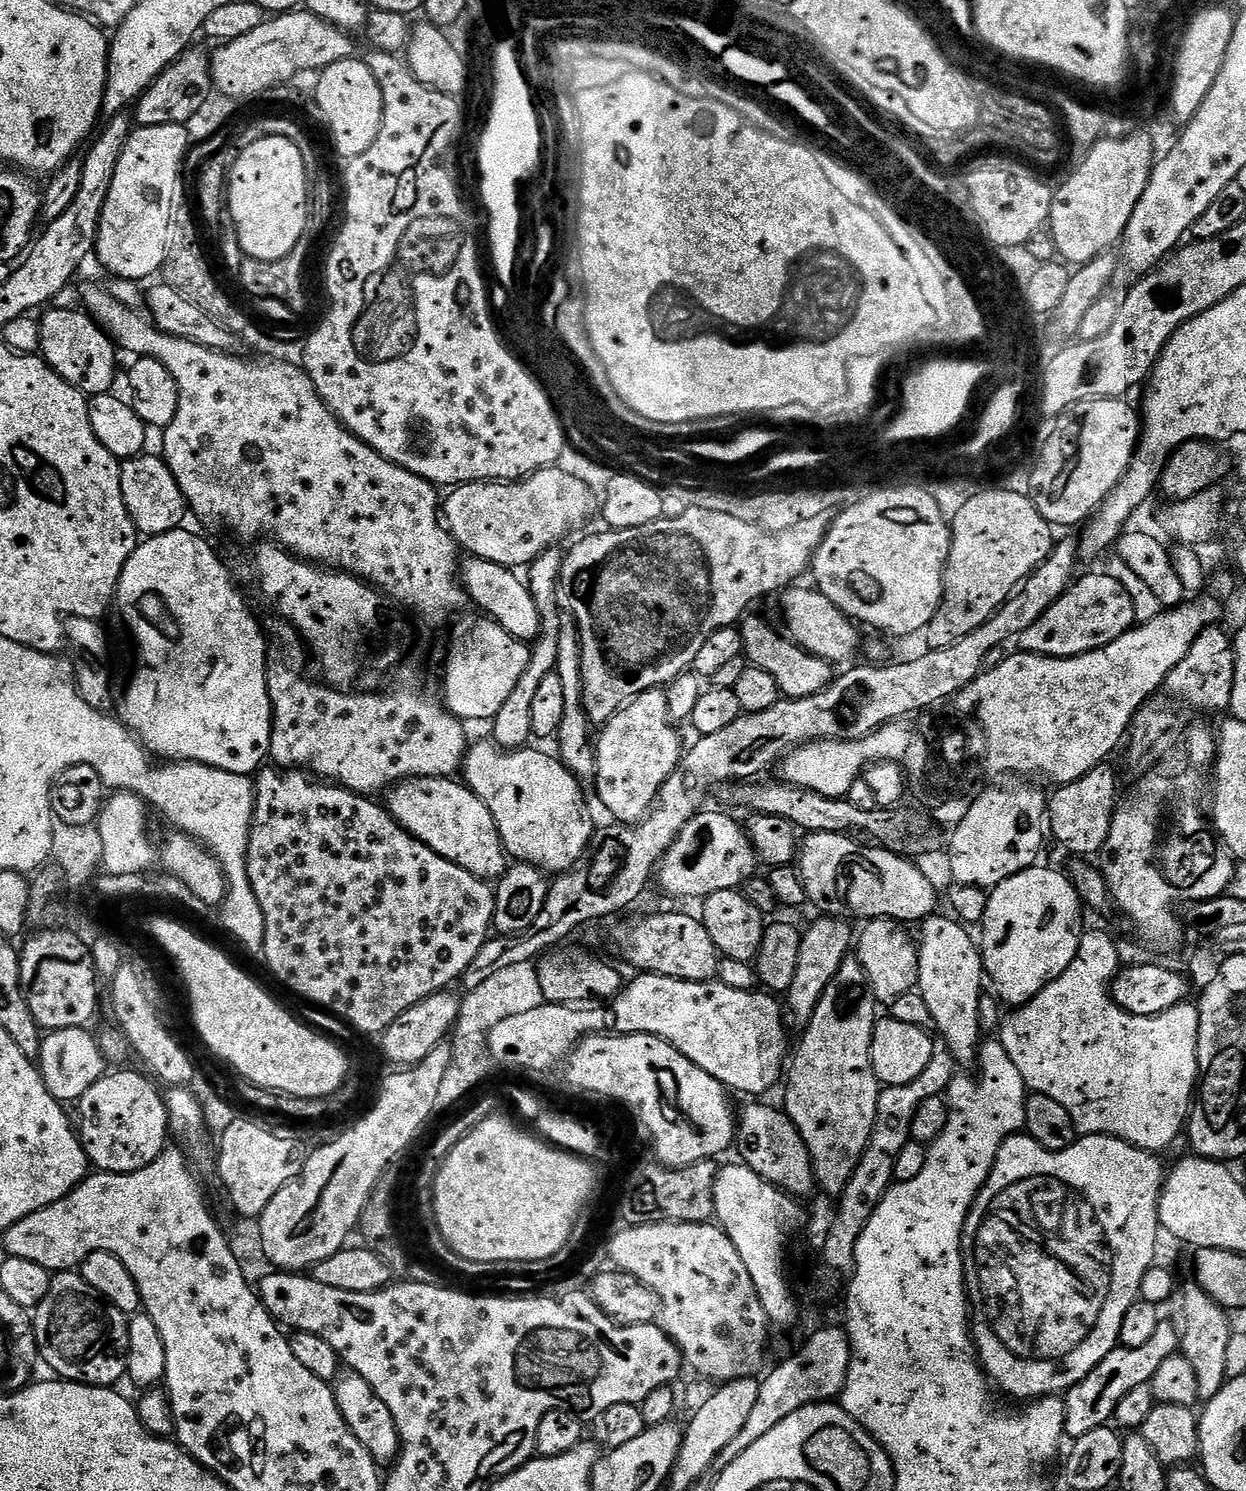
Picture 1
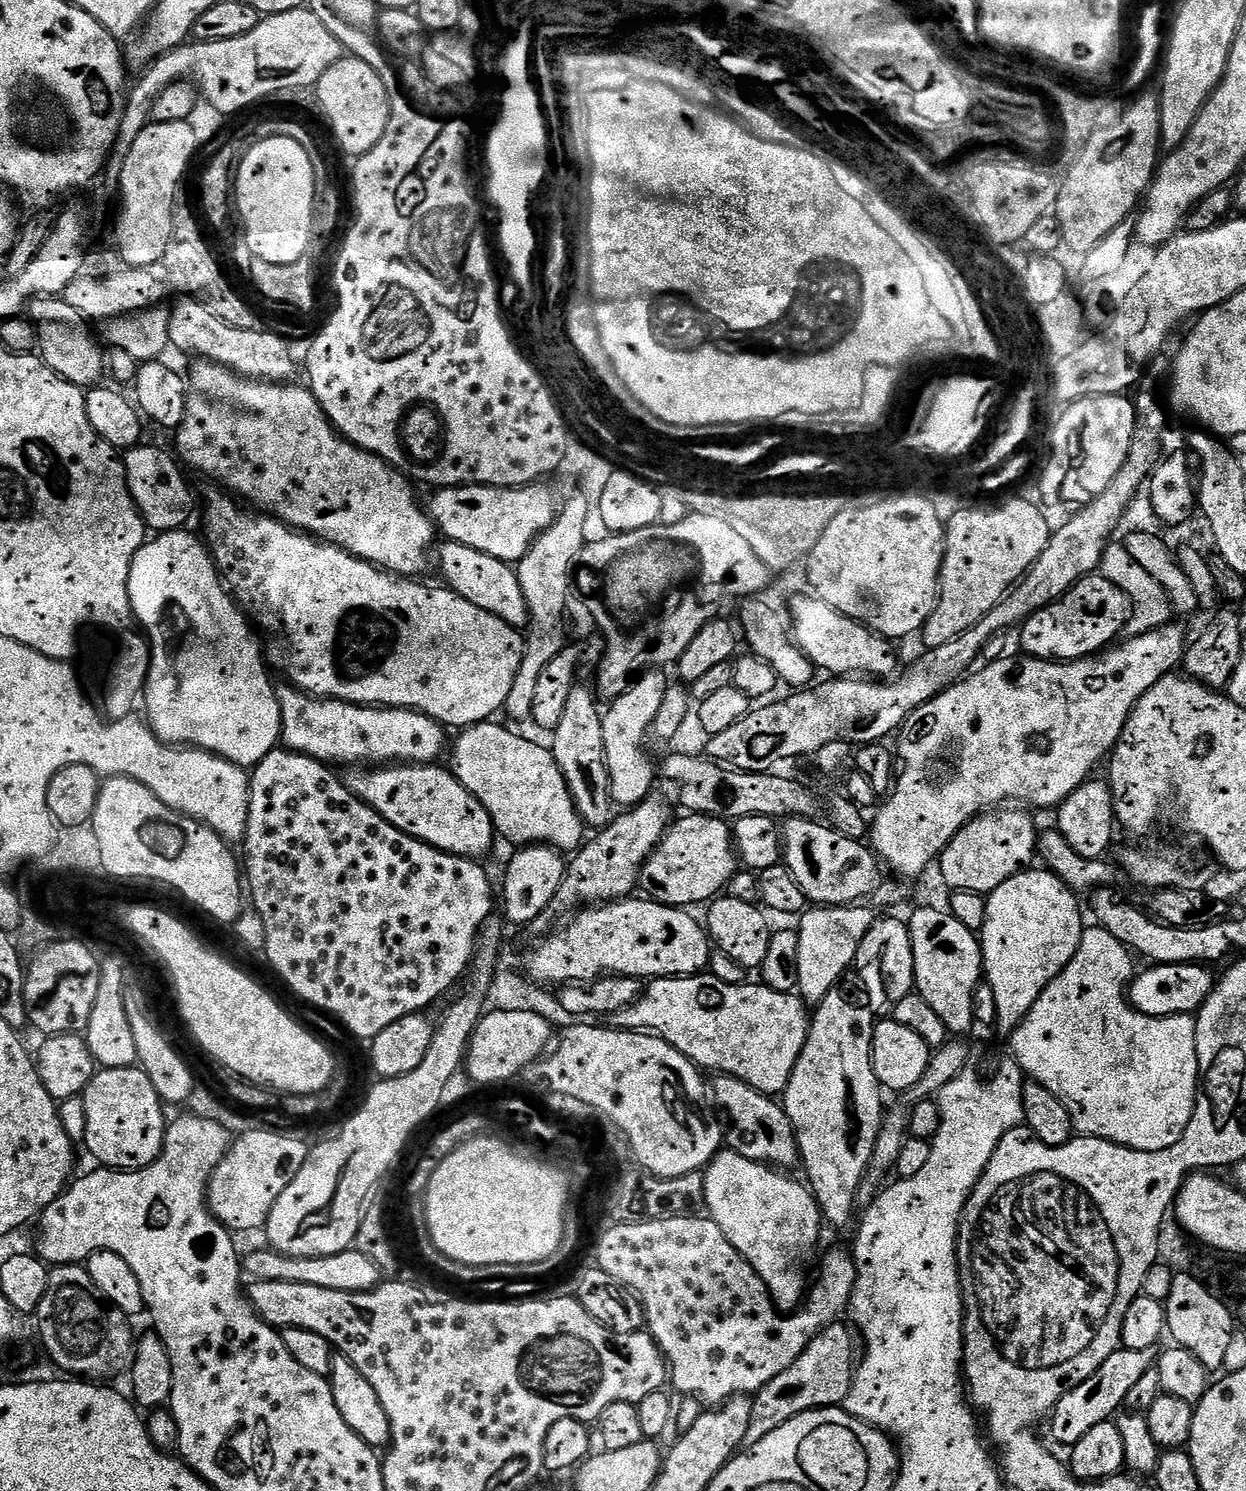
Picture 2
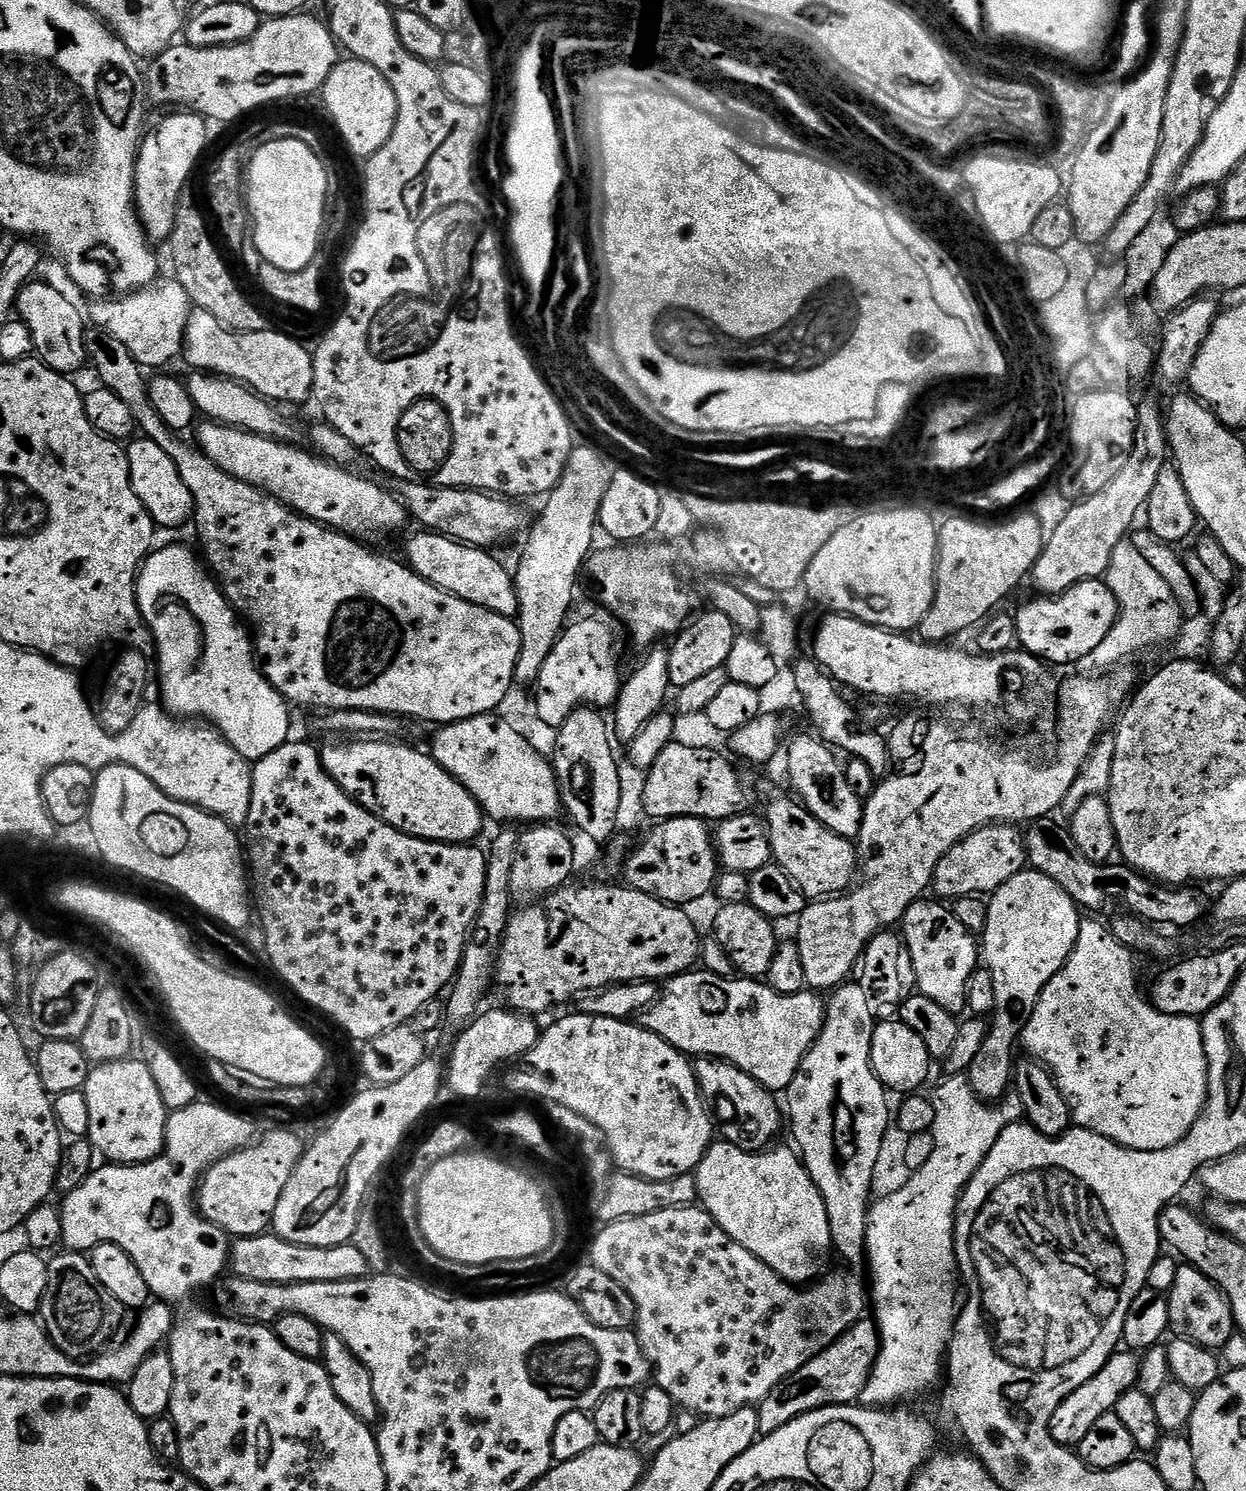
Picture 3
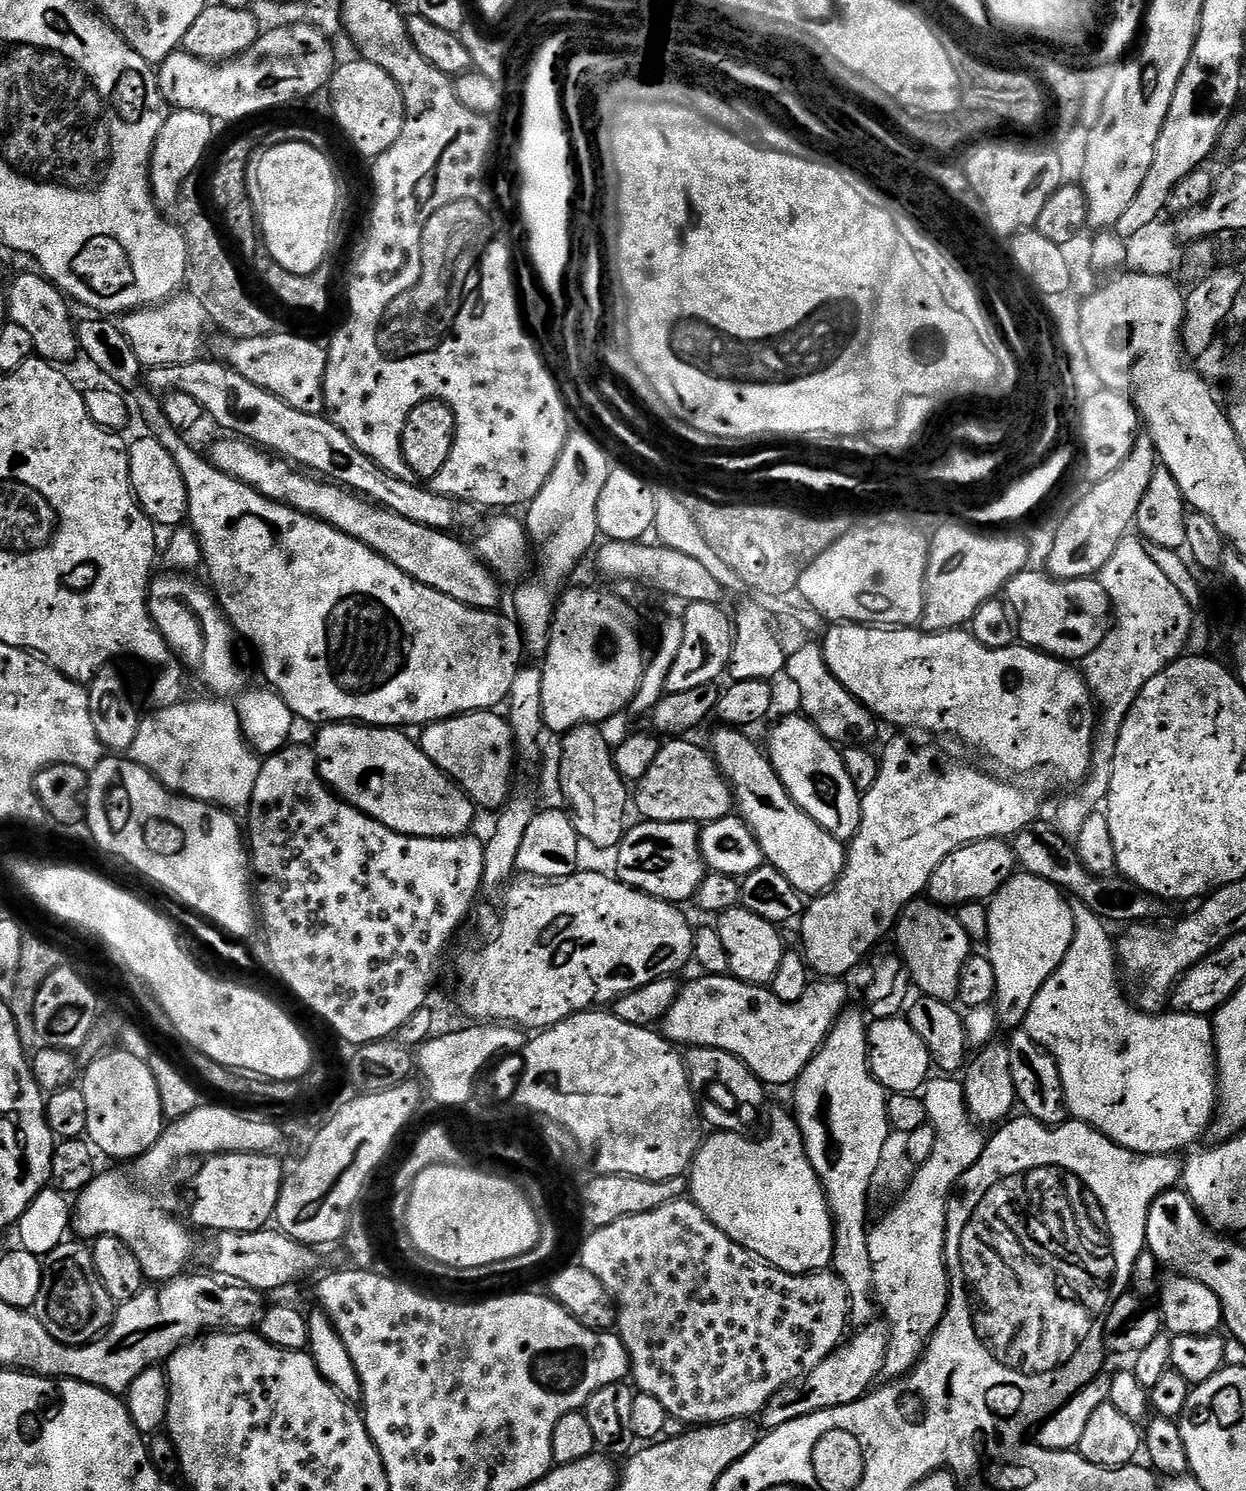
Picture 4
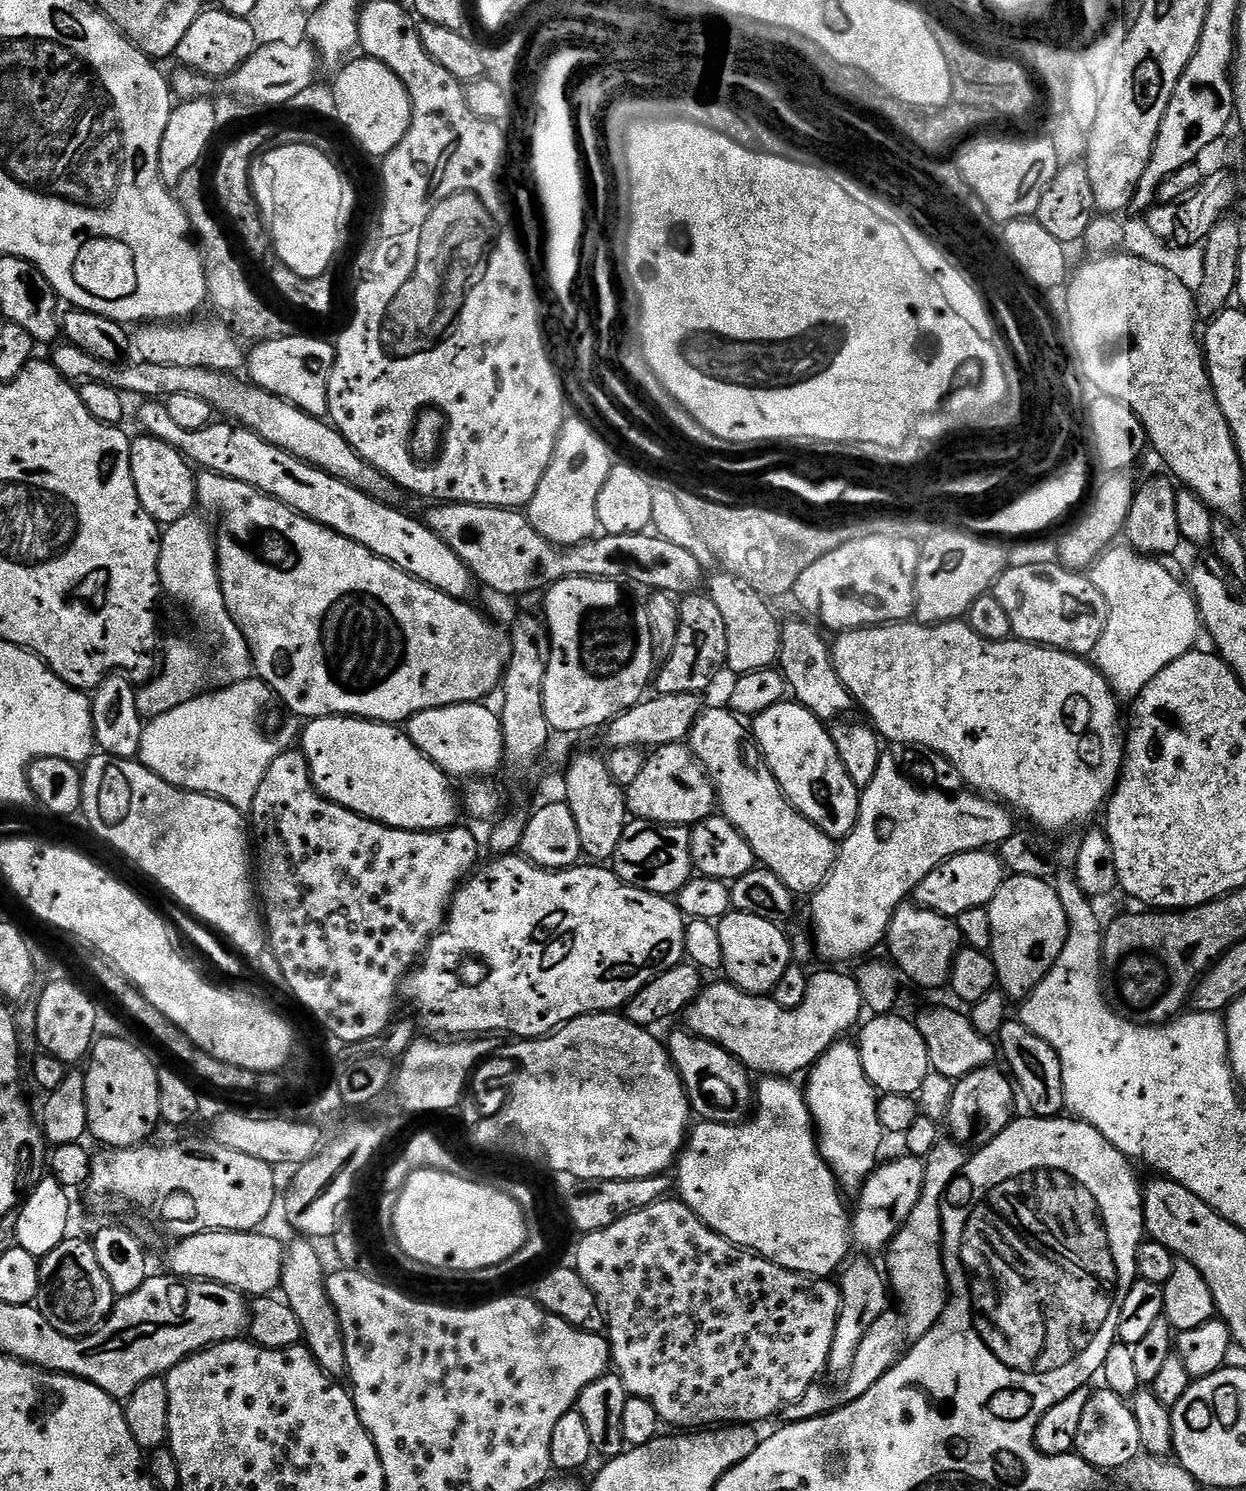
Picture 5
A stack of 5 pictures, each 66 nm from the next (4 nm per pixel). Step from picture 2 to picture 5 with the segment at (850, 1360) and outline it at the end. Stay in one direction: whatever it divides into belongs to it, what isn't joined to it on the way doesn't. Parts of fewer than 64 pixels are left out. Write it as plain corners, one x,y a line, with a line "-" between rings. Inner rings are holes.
895,1310
884,1312
882,1318
878,1318
878,1322
870,1326
866,1338
862,1338
862,1346
858,1346
858,1354
854,1354
854,1362
843,1377
844,1385
837,1390
836,1396
824,1385
824,1382
811,1384
801,1400
795,1400
784,1409
783,1419
788,1422
812,1420
815,1416
825,1416
828,1412
836,1411
838,1405
843,1406
862,1398
862,1394
866,1394
866,1390
870,1390
870,1386
874,1386
874,1382
878,1382
882,1374
886,1374
895,1366
896,1361
905,1351
904,1340
906,1341
906,1329
901,1313

